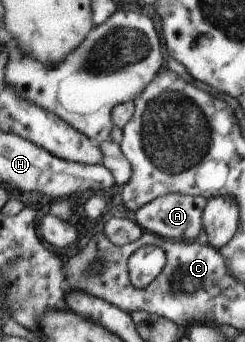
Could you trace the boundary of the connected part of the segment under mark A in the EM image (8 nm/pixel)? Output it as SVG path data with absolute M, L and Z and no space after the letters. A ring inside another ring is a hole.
M168 194L134 212L135 223L145 231L171 240L195 240L204 231L205 196Z

